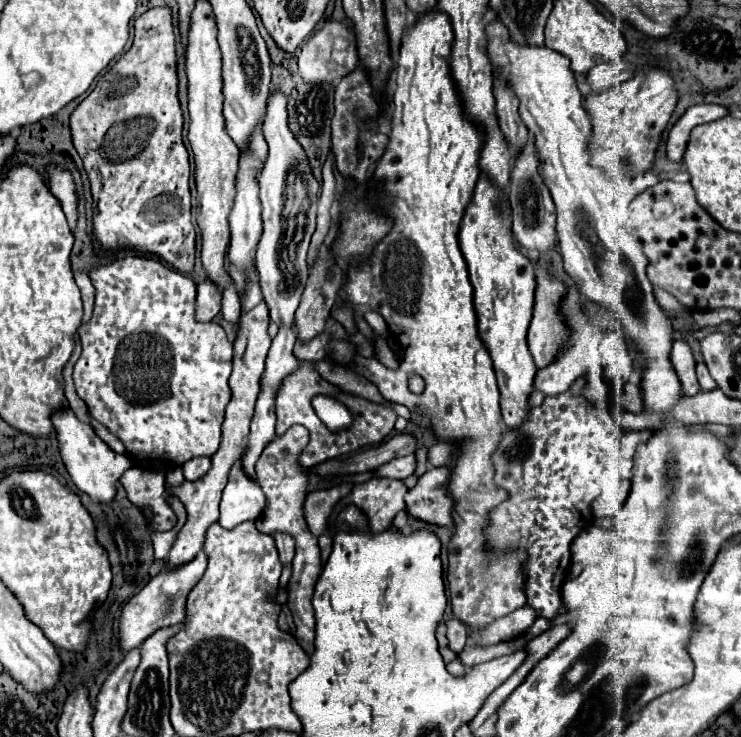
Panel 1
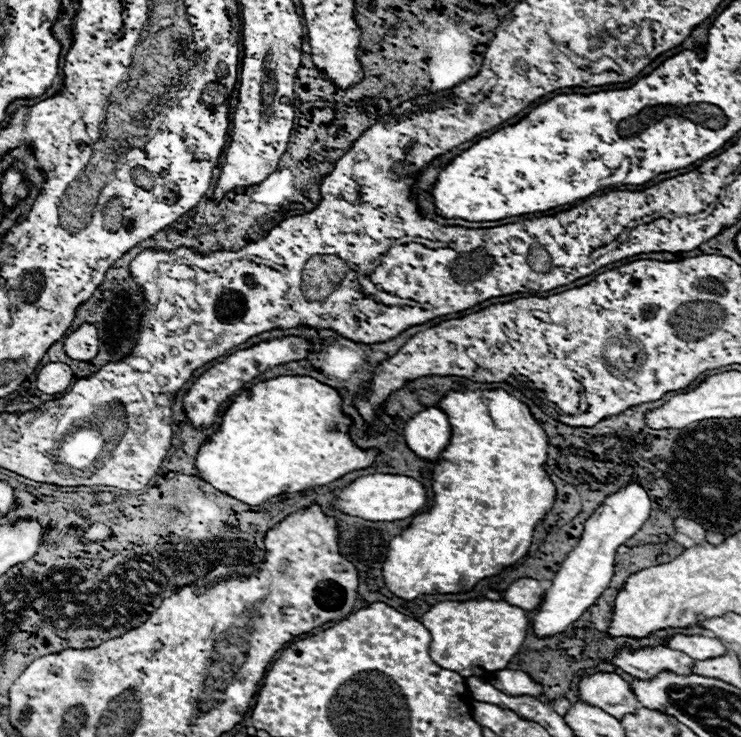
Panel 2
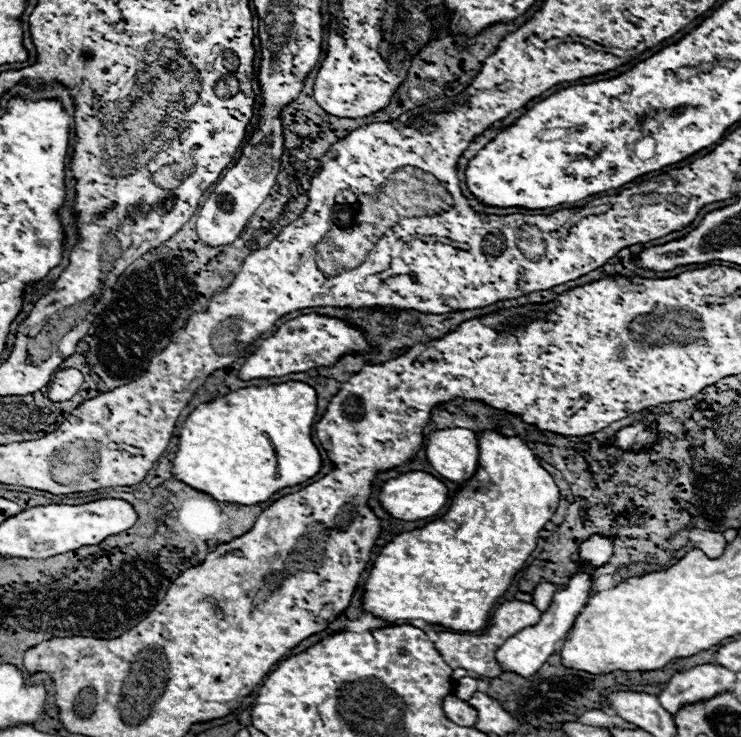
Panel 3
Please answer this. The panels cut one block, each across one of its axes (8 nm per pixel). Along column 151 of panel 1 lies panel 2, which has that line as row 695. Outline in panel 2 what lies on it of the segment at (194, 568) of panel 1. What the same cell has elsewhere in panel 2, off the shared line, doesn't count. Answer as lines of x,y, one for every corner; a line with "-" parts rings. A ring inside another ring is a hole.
592,674
580,682
580,698
592,706
600,706
614,718
636,714
642,706
634,696
630,684
616,674

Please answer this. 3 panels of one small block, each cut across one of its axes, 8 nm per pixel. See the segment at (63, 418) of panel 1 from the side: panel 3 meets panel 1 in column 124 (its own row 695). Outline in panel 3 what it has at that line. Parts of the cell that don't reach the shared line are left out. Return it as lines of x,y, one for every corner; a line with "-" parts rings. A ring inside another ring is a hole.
460,678
454,682
454,694
460,700
470,700
470,696
476,692
476,680
474,678

